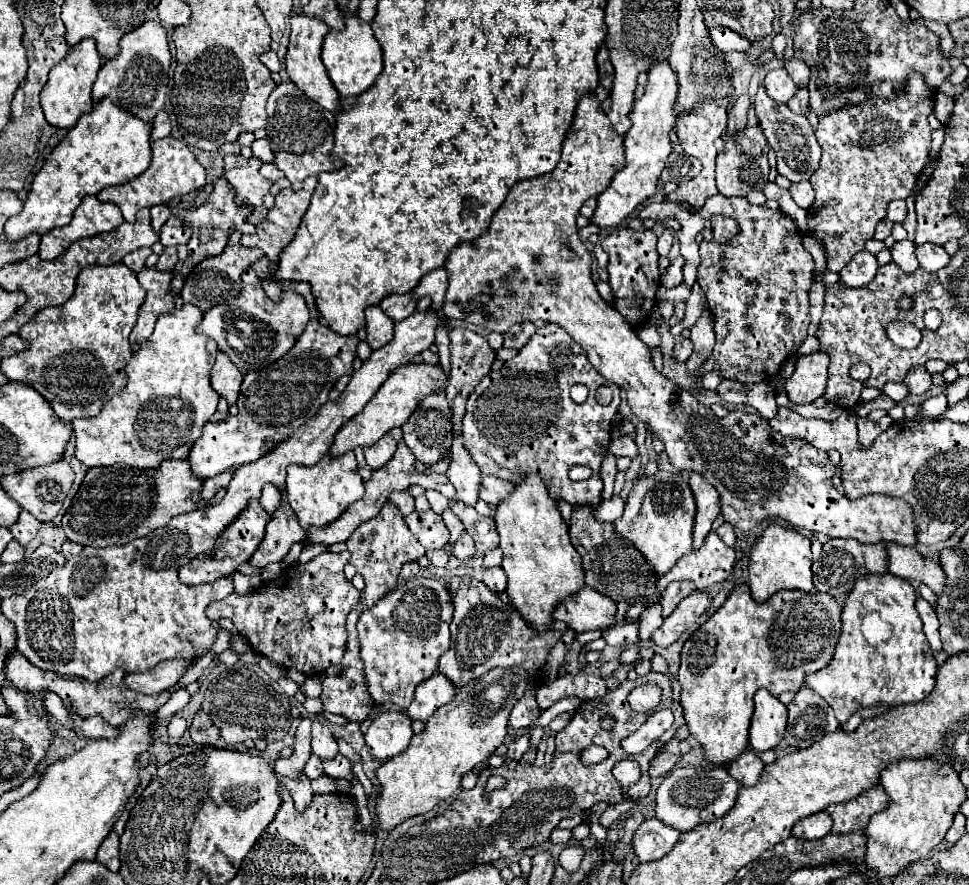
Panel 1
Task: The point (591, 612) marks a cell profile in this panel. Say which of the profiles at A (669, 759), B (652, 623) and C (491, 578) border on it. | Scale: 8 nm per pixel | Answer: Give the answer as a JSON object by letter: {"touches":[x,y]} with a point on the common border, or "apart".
{"A":"apart","B":"apart","C":"apart"}

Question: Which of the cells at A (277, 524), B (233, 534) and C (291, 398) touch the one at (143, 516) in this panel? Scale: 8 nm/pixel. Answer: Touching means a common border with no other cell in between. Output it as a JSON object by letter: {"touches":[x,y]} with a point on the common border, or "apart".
{"A":"apart","B":"apart","C":{"touches":[193,471]}}

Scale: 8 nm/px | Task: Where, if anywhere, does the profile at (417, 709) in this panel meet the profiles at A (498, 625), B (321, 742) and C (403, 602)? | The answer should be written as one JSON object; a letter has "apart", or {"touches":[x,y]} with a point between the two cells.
{"A":{"touches":[448,679]},"B":"apart","C":{"touches":[416,688]}}

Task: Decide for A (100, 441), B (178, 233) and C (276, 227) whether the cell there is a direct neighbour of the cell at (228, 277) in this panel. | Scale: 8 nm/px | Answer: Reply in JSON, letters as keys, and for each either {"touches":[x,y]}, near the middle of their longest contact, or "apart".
{"A":{"touches":[195,305]},"B":"apart","C":{"touches":[260,249]}}

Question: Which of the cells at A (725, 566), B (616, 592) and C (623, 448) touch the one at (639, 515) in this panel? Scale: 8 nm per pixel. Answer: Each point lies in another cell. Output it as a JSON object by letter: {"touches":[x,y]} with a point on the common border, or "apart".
{"A":{"touches":[676,562]},"B":{"touches":[637,548]},"C":"apart"}

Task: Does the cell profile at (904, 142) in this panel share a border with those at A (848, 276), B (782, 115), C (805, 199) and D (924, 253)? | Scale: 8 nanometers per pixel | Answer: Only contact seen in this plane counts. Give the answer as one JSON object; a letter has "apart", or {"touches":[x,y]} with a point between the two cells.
{"A":{"touches":[850,259]},"B":{"touches":[821,153]},"C":{"touches":[814,193]},"D":"apart"}

